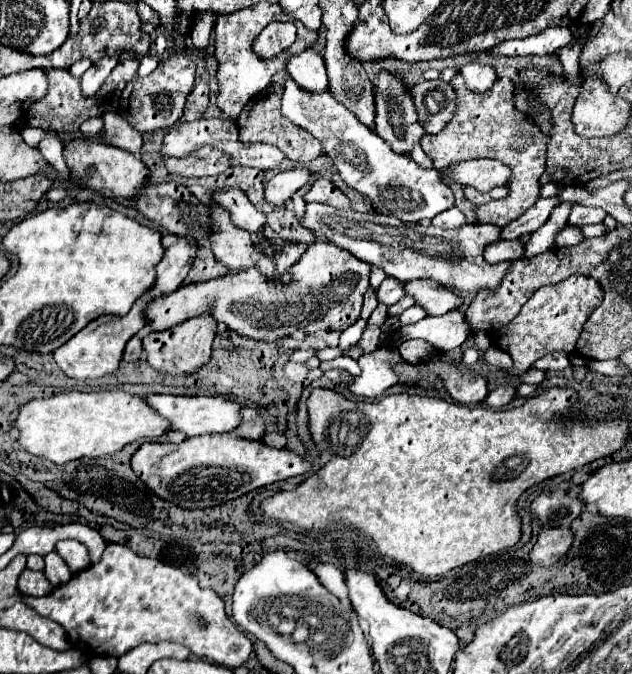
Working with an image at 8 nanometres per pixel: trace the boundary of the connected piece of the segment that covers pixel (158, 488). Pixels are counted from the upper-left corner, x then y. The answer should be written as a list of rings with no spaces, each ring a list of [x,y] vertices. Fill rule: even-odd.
[[[215,433],[215,435],[201,435],[201,437],[185,439],[179,445],[143,443],[133,453],[131,467],[133,467],[135,475],[163,501],[169,501],[169,503],[175,503],[175,505],[187,507],[187,509],[205,509],[205,507],[215,507],[215,505],[221,505],[225,501],[237,499],[249,491],[265,487],[269,483],[277,483],[277,481],[283,481],[287,477],[301,475],[301,473],[309,471],[311,465],[301,455],[291,453],[287,449],[271,449],[271,447],[263,445],[261,441],[249,441],[249,439],[233,437],[229,433]]]

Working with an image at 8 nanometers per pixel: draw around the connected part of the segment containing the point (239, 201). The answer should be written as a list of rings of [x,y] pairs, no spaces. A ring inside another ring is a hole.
[[[239,187],[217,189],[211,193],[211,199],[231,215],[237,227],[249,233],[261,233],[265,225],[265,215],[255,209],[255,205],[247,199],[245,191],[241,191]]]

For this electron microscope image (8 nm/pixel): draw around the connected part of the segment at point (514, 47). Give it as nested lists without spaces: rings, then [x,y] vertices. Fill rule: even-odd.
[[[553,27],[547,29],[543,33],[539,33],[539,37],[529,37],[529,39],[519,39],[519,41],[503,41],[501,45],[495,45],[489,55],[493,57],[521,57],[521,55],[547,55],[547,53],[555,53],[561,47],[569,45],[573,39],[571,29],[567,27]]]

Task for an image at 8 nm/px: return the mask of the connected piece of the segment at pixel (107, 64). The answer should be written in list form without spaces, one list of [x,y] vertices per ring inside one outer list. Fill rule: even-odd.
[[[109,57],[109,59],[101,59],[97,63],[93,63],[83,75],[81,75],[81,91],[83,95],[95,95],[99,91],[99,87],[103,85],[103,81],[107,79],[107,75],[111,73],[111,69],[115,67],[119,59],[117,57]]]

